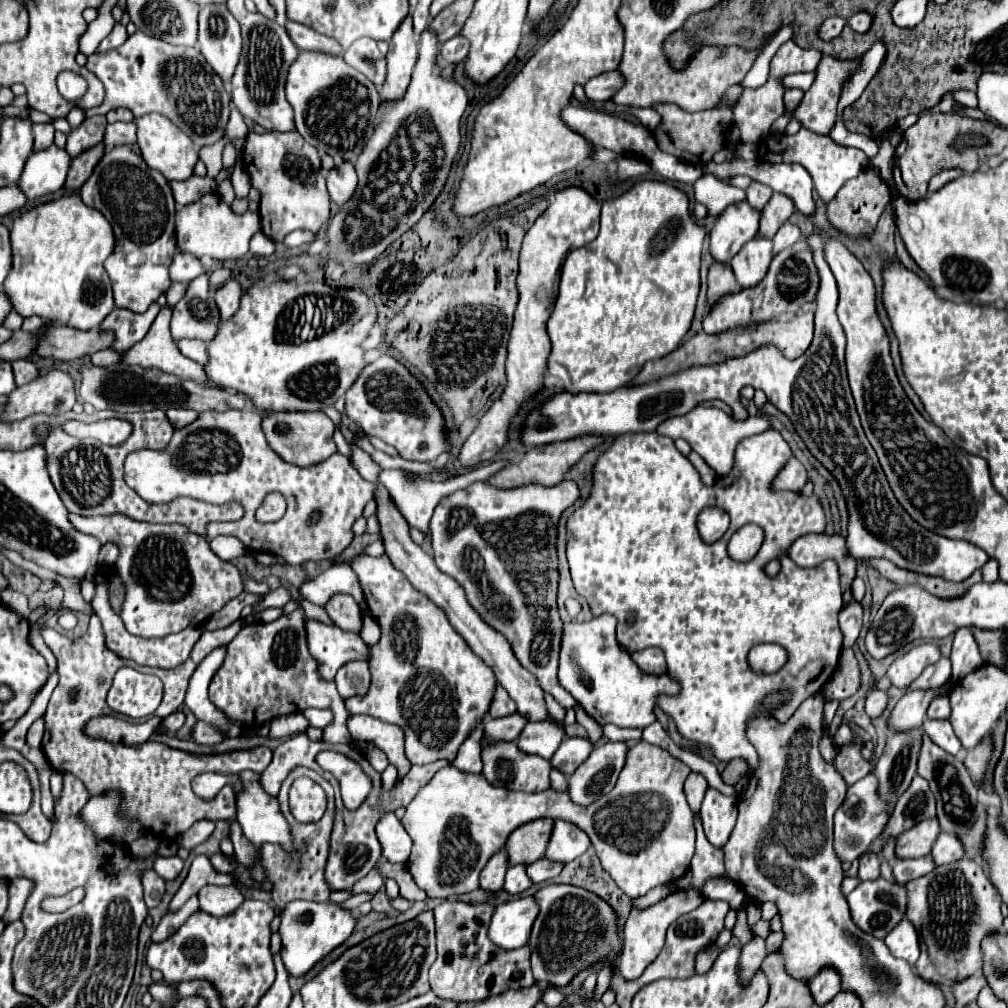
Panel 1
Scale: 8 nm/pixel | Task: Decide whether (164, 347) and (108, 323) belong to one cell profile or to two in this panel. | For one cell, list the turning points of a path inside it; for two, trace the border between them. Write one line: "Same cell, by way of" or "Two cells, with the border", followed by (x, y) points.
Two cells, with the border (125, 352), (129, 348), (133, 348), (135, 344), (138, 344), (138, 341), (141, 341), (146, 336), (147, 330), (150, 330), (151, 322), (154, 322)

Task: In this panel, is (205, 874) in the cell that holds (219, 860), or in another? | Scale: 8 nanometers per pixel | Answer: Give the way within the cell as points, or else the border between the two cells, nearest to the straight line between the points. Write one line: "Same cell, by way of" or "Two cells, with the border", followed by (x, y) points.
Two cells, with the border (210, 857), (210, 863), (216, 871), (219, 871), (223, 874), (233, 874)

